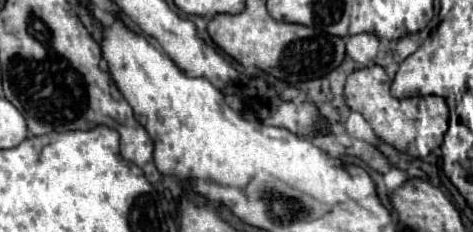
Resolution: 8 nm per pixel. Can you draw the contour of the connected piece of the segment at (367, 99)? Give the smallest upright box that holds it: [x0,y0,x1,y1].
[344,66,449,156]

